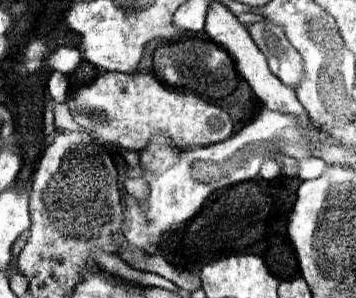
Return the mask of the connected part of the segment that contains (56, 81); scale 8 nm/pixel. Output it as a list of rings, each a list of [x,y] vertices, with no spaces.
[[[53,71],[49,77],[49,94],[59,103],[65,103],[69,97],[70,81],[67,75],[58,71]]]

